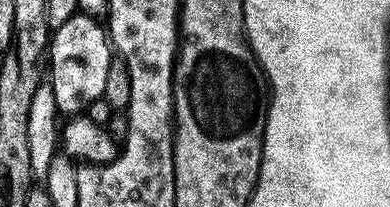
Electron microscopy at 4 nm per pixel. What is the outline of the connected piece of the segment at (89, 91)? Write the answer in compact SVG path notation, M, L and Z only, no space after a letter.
M71 17L50 37L50 81L52 97L57 110L64 115L76 115L94 99L103 97L106 87L106 71L110 71L114 50L105 26L92 17Z

